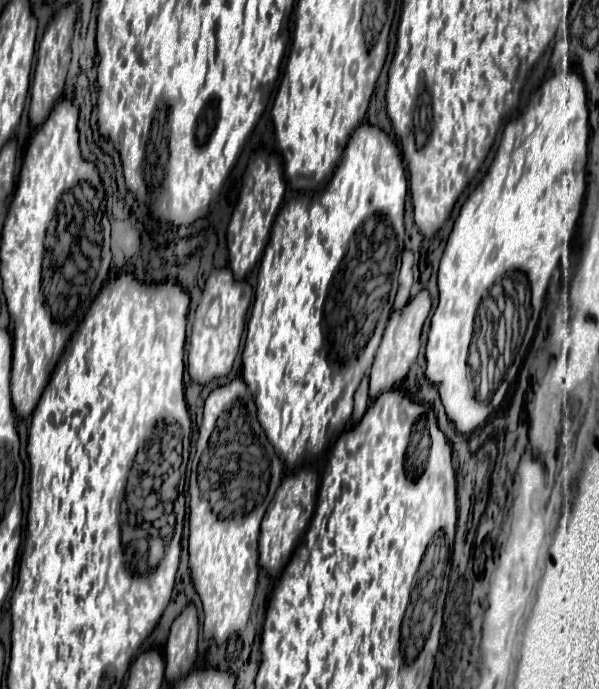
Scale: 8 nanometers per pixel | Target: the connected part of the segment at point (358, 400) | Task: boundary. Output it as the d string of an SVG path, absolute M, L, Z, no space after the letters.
M364 376L360 386L358 386L358 390L356 390L356 394L354 394L354 412L352 412L352 422L354 424L364 416L364 412L368 408L368 402L370 402L370 396L368 396L368 376Z

